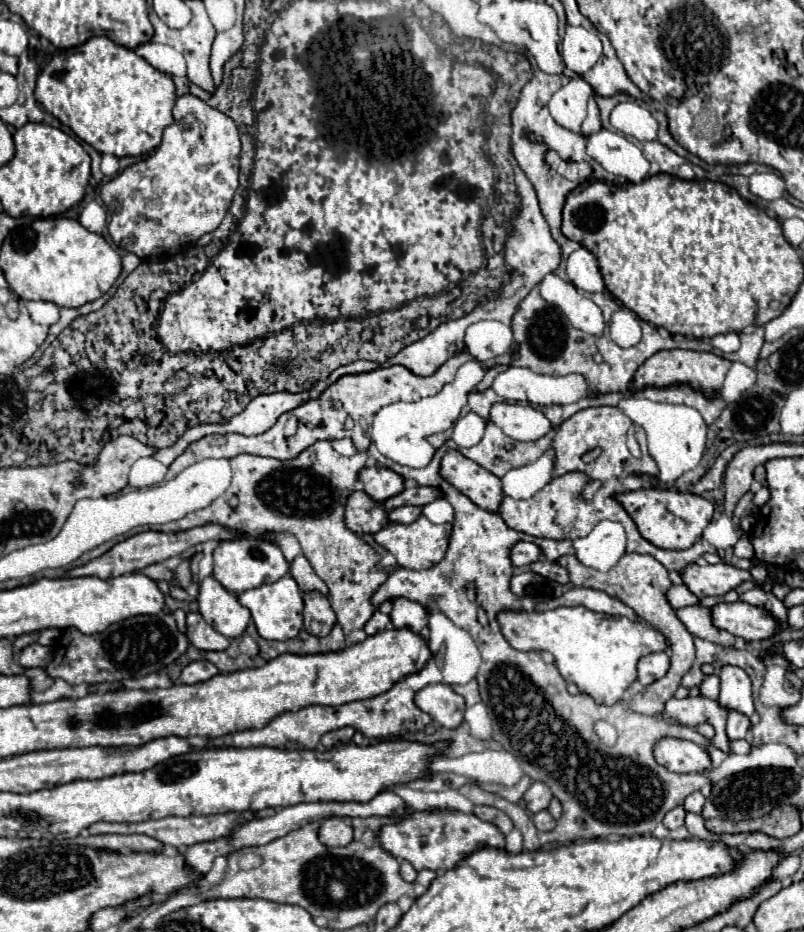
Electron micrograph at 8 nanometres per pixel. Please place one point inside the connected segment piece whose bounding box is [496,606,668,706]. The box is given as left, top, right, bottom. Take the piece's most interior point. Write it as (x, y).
(598, 653)

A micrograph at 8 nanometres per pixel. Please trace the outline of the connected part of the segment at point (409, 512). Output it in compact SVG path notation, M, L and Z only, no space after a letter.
M400 506L400 508L394 508L390 510L388 518L392 522L400 522L400 524L410 524L410 522L416 522L422 514L422 508L420 506Z

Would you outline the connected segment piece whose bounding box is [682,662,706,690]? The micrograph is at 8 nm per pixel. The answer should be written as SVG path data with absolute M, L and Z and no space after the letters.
M696 662L696 664L694 664L694 666L692 666L692 668L690 668L690 670L684 674L684 678L682 678L682 686L690 690L690 688L698 686L698 684L700 684L704 678L706 678L706 676L702 674L702 670L700 670L700 664Z

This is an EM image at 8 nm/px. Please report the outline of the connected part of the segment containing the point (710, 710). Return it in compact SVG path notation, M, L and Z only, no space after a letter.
M694 696L694 698L684 698L684 700L676 700L670 698L664 704L664 718L674 718L678 724L682 726L698 726L702 722L710 722L716 730L716 748L720 748L726 754L730 752L728 746L728 736L724 732L724 720L728 716L728 710L720 708L718 702L702 698L702 696Z

